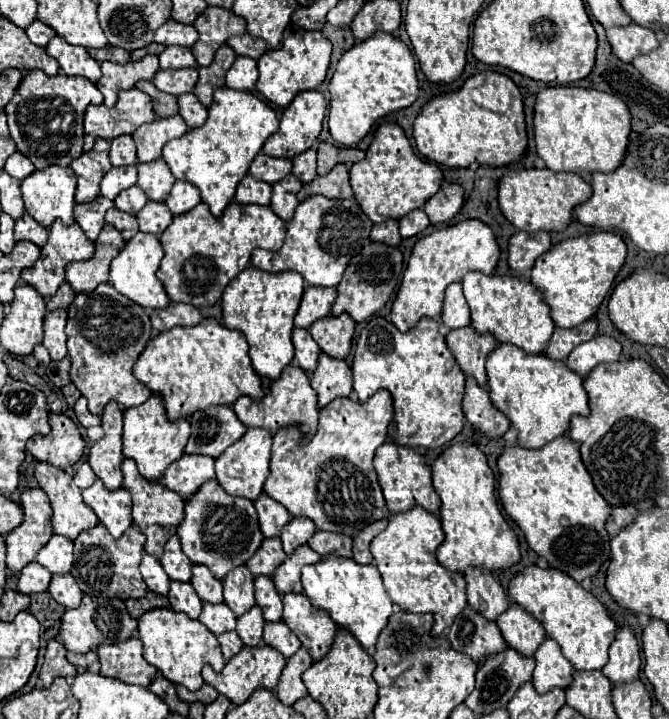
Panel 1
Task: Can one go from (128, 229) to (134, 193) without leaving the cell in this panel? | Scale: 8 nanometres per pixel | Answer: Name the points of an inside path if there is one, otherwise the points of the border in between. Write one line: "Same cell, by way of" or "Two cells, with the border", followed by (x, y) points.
Two cells, with the border (115, 206), (120, 211), (124, 211), (124, 213), (129, 213), (130, 215), (136, 216)

